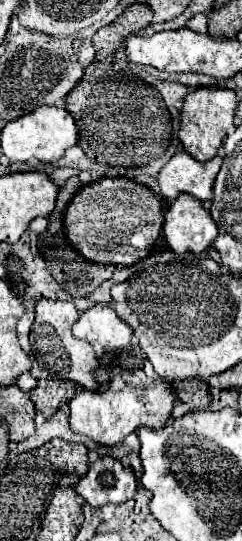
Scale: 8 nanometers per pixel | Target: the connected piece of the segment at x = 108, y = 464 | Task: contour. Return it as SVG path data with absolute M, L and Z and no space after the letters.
M100 457L90 463L90 469L74 485L74 491L84 497L92 507L106 503L124 503L136 493L136 477L130 465L114 457Z

